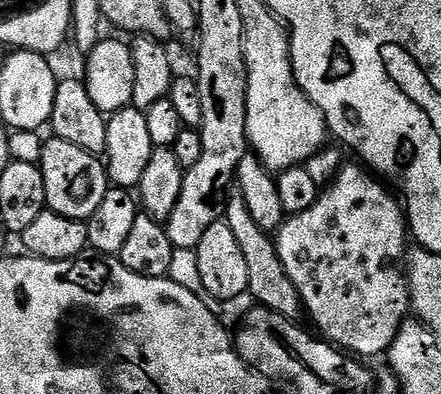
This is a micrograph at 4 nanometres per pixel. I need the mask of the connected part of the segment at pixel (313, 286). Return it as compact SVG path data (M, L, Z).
M348 165L341 166L336 178L321 190L320 197L314 201L314 205L310 205L310 209L306 209L306 213L287 216L280 230L275 232L274 238L276 240L276 248L278 249L278 257L282 261L286 273L290 277L290 281L294 281L294 289L298 289L303 310L306 312L306 315L312 318L313 325L317 327L315 330L319 332L327 342L335 345L337 348L343 349L345 352L351 353L353 356L383 356L385 352L387 352L388 346L394 341L398 329L410 315L408 281L405 272L402 270L402 260L406 255L406 250L404 251L404 235L406 239L406 211L402 206L401 200L397 198L375 174L369 173L363 166L355 166L356 167L348 167Z

